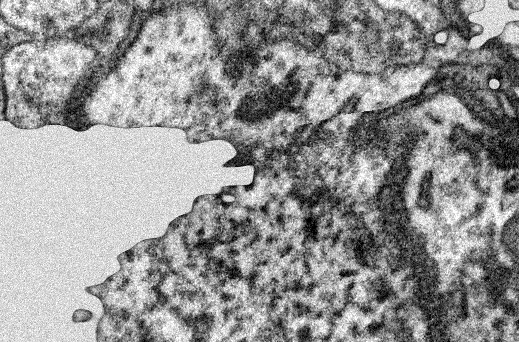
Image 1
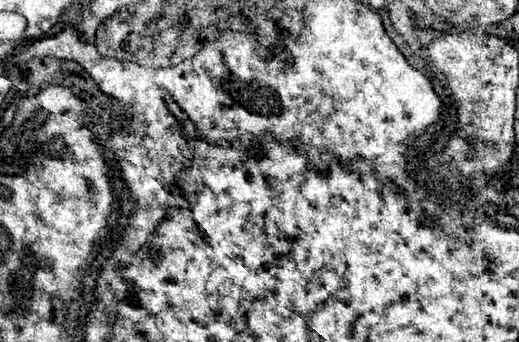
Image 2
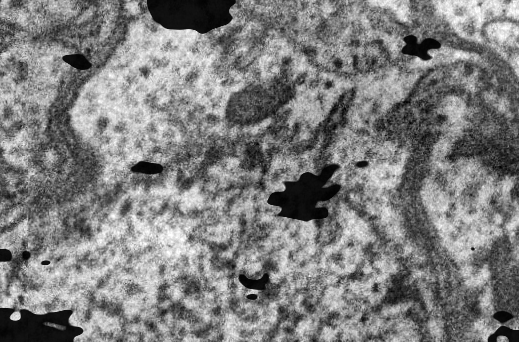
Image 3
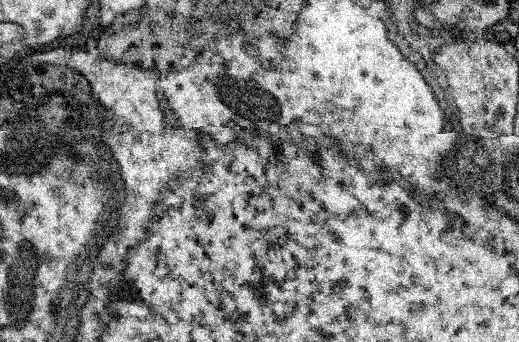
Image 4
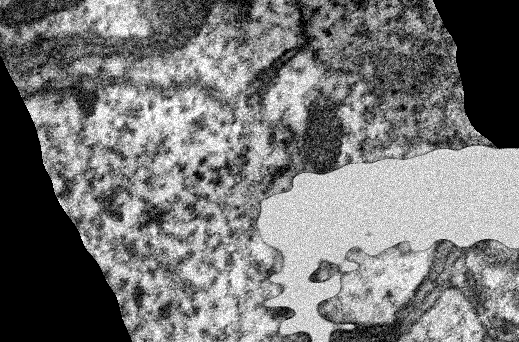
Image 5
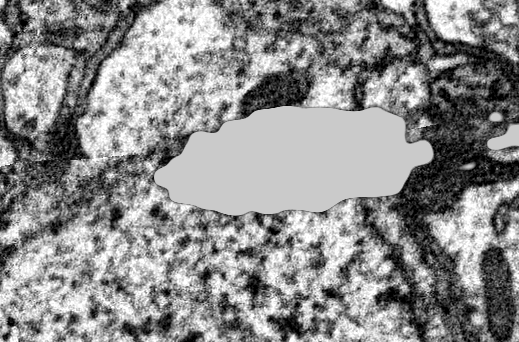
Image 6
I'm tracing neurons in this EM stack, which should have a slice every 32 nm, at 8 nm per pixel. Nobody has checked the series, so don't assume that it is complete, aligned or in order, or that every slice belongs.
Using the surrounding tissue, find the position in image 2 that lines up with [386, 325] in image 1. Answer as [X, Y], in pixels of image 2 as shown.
[130, 330]

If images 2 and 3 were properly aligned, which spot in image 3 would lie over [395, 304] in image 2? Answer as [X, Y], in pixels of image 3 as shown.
[113, 310]

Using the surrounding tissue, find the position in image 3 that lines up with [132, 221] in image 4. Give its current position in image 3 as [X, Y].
[396, 221]

